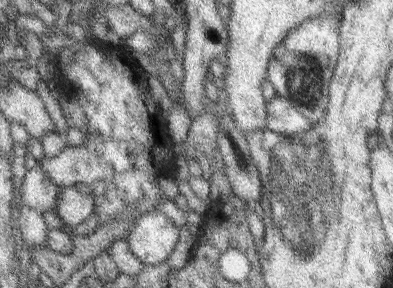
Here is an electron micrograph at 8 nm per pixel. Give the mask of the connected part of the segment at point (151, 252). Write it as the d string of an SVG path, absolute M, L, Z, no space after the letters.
M151 211L135 220L134 226L127 235L127 244L131 254L143 265L157 265L168 261L169 254L179 241L180 227L175 226L171 219L161 211Z

